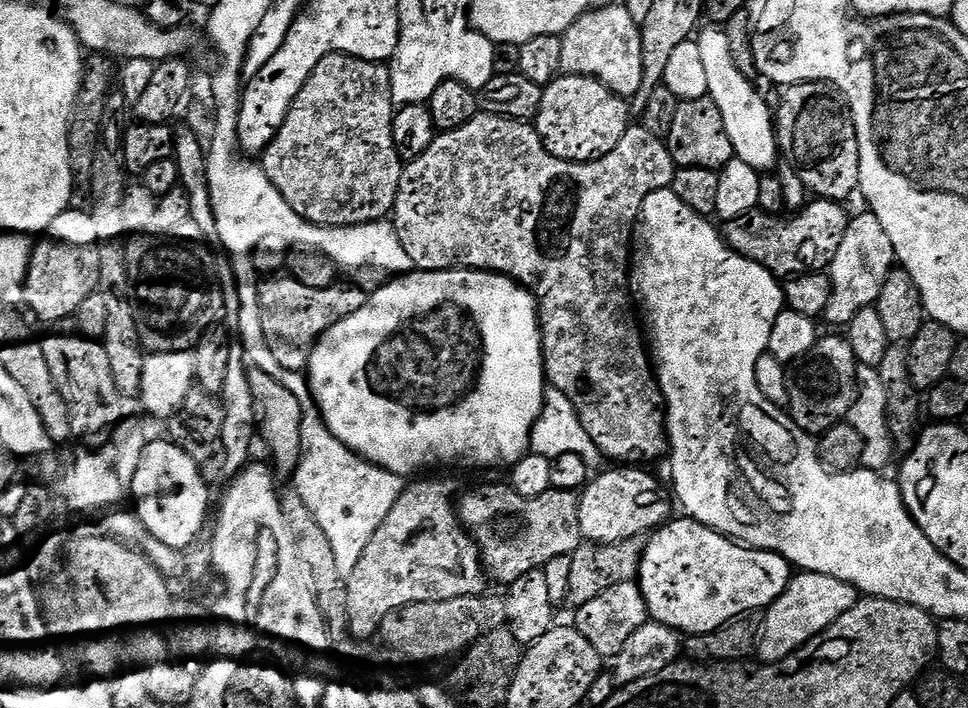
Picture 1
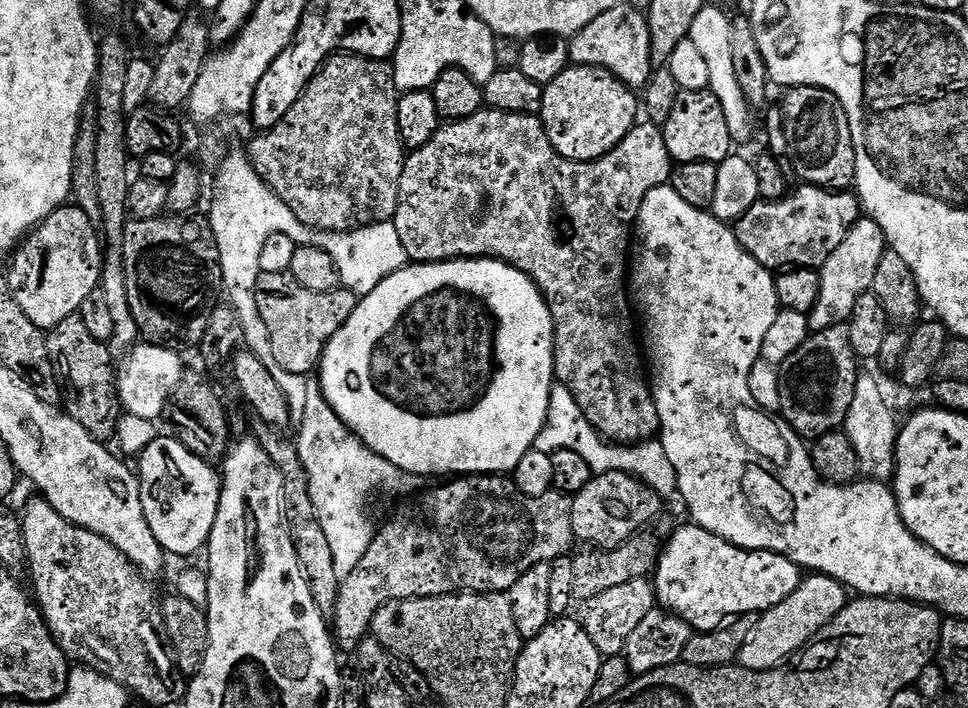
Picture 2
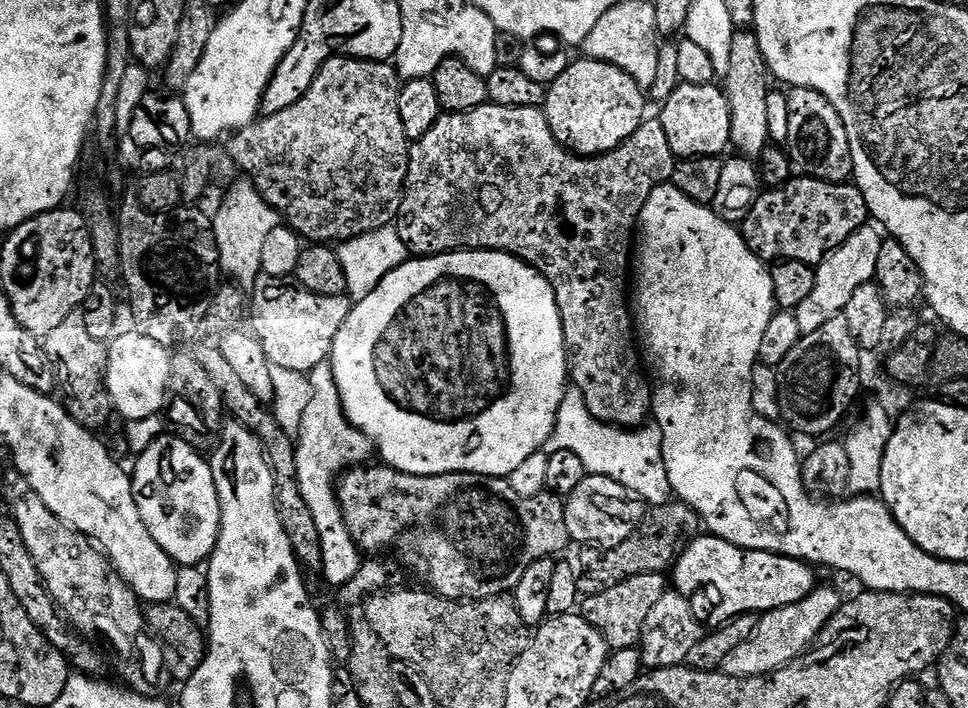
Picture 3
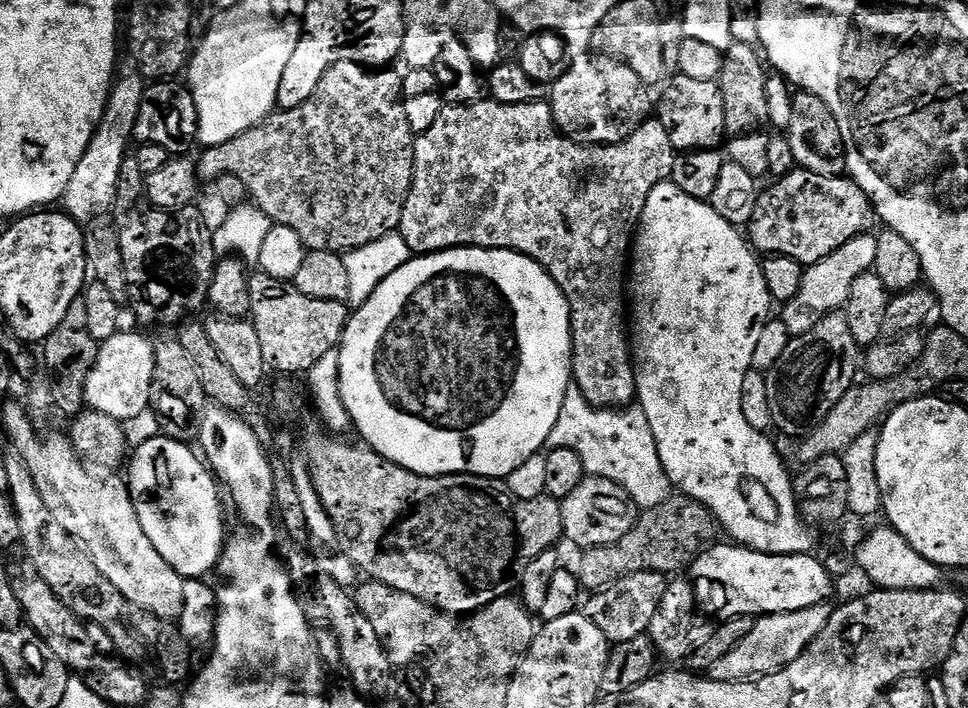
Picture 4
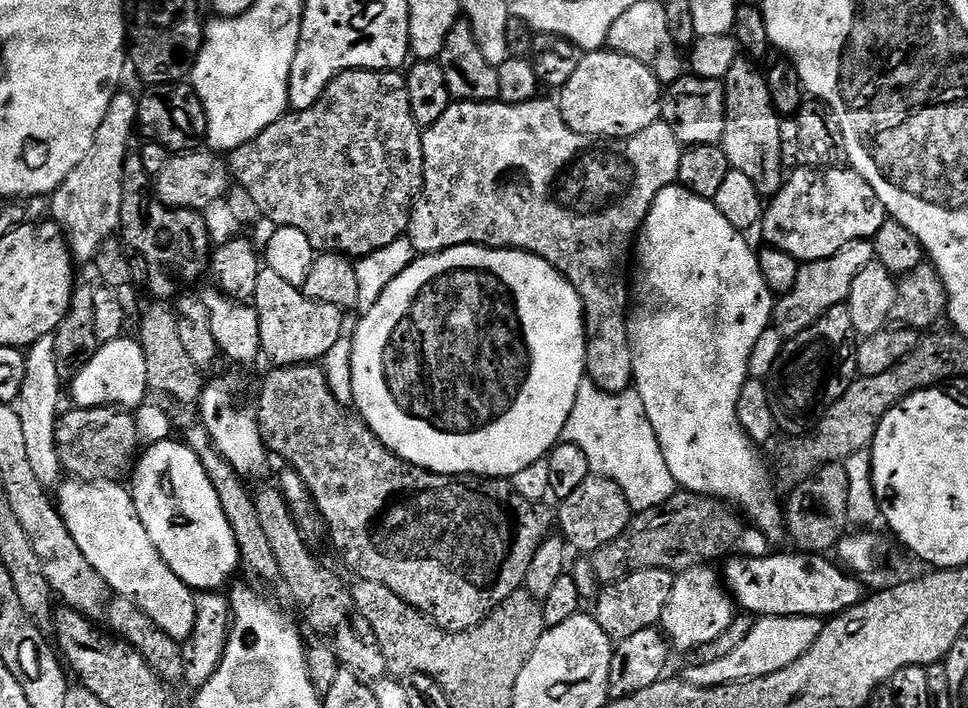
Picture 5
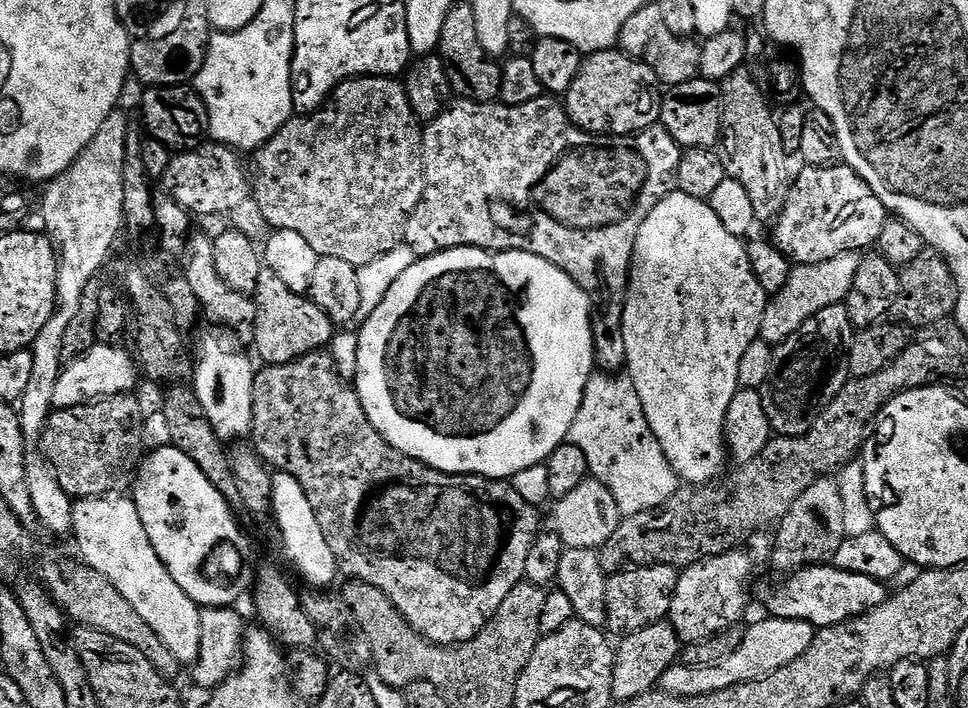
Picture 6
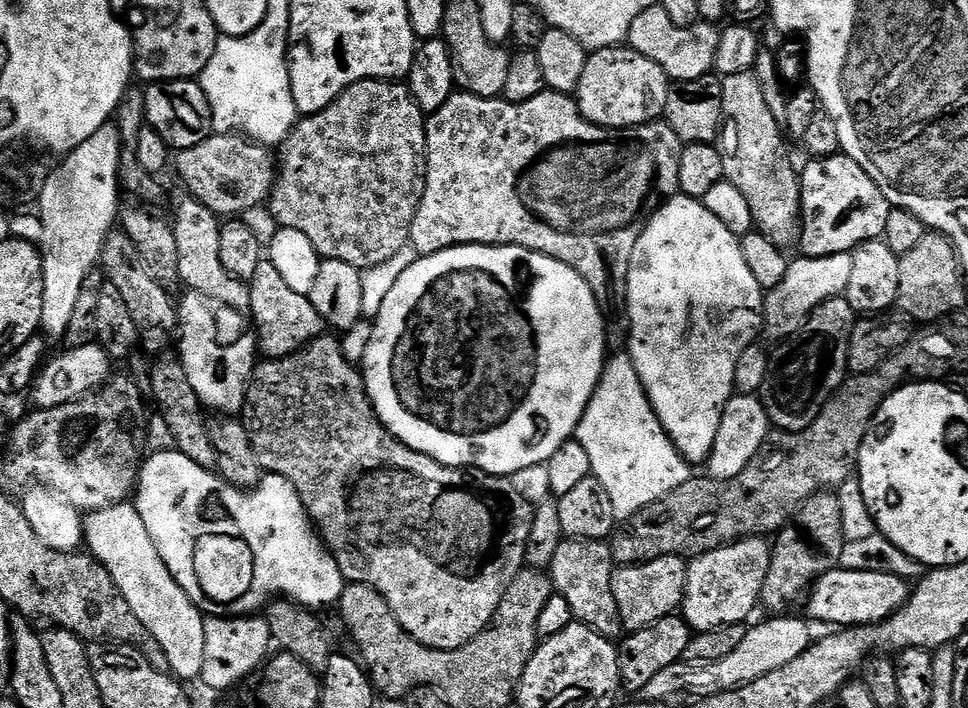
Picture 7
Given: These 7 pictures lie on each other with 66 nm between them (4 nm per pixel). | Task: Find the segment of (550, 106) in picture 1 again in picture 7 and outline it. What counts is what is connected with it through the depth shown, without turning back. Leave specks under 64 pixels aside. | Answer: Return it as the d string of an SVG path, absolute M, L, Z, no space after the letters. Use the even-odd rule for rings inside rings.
M627 46L598 48L588 57L586 70L582 70L582 78L576 87L574 99L580 108L580 116L589 120L594 126L638 128L641 124L651 124L663 117L669 87L669 78L662 70L662 66L658 66L658 62L650 62L650 58L642 58L642 54Z

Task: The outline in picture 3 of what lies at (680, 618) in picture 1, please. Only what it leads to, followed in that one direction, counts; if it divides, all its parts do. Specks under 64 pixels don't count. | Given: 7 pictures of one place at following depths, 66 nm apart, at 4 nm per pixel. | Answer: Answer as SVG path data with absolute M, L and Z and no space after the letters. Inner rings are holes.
M700 534L684 545L681 553L676 558L676 563L670 569L670 580L674 583L675 591L682 596L695 597L695 592L703 588L713 588L724 599L724 604L732 614L763 614L775 608L790 606L806 598L818 587L813 565L795 560L789 556L779 556L773 552L749 552L746 548L739 548L726 542L720 536Z

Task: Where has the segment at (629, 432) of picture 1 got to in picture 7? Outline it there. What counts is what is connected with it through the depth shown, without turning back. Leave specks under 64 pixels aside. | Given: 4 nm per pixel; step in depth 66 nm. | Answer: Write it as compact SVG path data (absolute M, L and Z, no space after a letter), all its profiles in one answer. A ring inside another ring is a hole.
M545 90L538 98L530 98L530 102L512 104L503 98L487 100L481 96L472 96L469 92L457 91L437 112L427 117L428 130L428 177L422 194L422 202L416 211L412 223L410 237L411 247L420 256L433 256L447 248L455 248L457 244L513 244L526 250L534 250L570 266L592 288L596 301L609 317L625 311L628 303L628 267L630 254L634 254L634 242L642 234L648 224L648 217L659 210L665 200L680 192L678 182L678 162L682 151L682 142L678 134L667 122L641 124L638 128L603 128L594 126L586 118L580 116L580 108L571 95L563 92Z

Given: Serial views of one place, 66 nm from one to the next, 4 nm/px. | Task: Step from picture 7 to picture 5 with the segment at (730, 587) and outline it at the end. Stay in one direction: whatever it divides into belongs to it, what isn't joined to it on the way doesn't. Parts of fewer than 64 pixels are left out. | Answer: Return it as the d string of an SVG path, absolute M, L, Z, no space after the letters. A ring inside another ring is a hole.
M712 566L688 568L673 579L670 598L660 615L659 627L668 637L669 645L684 654L701 648L706 642L714 642L718 634L723 634L738 615L733 597L726 591L721 577Z

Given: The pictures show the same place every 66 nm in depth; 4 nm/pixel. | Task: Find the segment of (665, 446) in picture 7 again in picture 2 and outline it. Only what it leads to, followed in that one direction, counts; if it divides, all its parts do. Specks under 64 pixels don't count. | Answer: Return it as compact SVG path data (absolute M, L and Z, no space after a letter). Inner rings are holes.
M556 382L552 385L548 417L536 439L535 451L553 453L558 450L574 450L590 466L593 474L601 472L621 472L641 480L650 486L662 498L676 496L676 471L670 466L670 457L667 456L664 444L659 438L641 440L635 444L614 444L611 440L604 439L597 428L586 418L582 406L570 394L566 385Z

